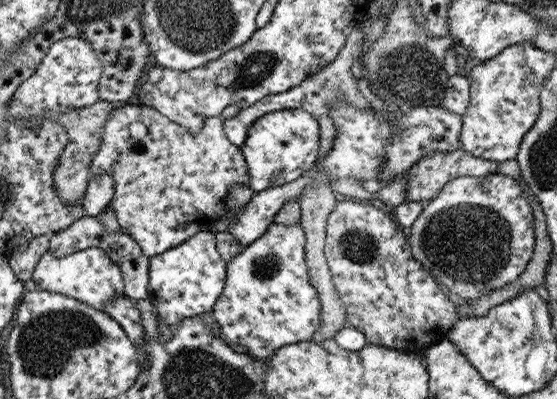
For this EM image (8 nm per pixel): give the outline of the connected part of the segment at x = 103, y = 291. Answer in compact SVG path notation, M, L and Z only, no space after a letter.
M97 247L77 251L63 258L51 256L48 250L37 265L31 285L77 298L97 310L103 310L104 313L107 311L107 302L111 302L115 296L125 294L119 262L113 255Z

